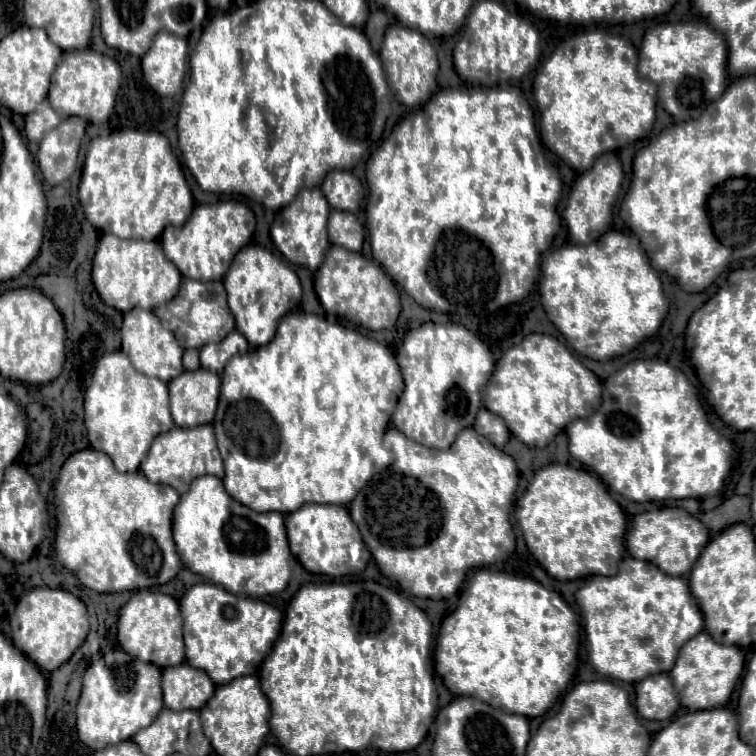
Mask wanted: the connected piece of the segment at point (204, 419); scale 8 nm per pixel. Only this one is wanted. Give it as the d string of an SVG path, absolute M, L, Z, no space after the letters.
M198 368L194 372L182 372L168 384L170 410L174 424L180 428L192 428L210 424L218 406L220 376Z

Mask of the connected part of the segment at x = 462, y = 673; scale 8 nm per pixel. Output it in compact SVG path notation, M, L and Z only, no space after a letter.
M480 568L472 574L468 586L462 590L458 610L442 620L434 662L436 674L444 680L444 686L452 694L472 696L505 712L536 718L550 710L560 694L568 688L576 673L577 652L576 614L556 590L544 588L534 578Z

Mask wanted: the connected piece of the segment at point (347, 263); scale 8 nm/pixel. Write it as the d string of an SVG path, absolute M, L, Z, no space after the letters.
M332 246L326 254L326 260L316 270L314 288L320 298L326 314L348 318L352 324L366 330L384 330L392 328L400 316L400 294L394 280L382 270L374 260L358 252L344 250L342 246Z

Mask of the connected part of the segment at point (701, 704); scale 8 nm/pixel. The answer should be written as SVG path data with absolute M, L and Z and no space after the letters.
M700 632L680 648L678 660L668 674L672 678L672 684L676 686L680 704L684 708L706 710L724 706L730 700L732 690L742 676L742 670L744 670L744 652L738 646L718 644L712 640L708 632Z

